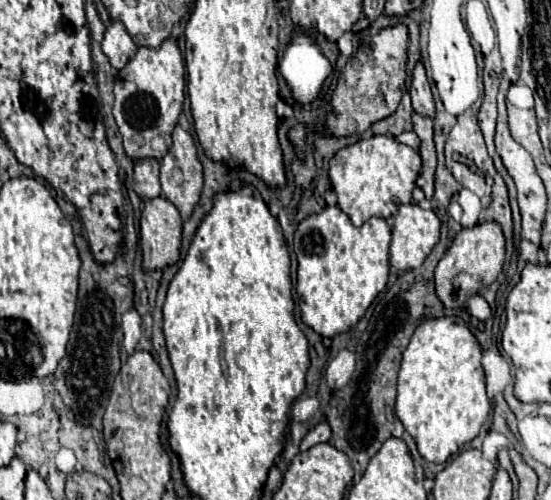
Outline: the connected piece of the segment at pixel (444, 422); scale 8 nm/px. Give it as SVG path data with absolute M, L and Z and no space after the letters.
M451 317L429 319L415 329L399 367L395 411L401 423L405 425L407 433L415 439L421 457L431 463L445 463L451 455L459 451L459 447L463 447L479 435L483 423L491 413L491 403L485 393L481 347L477 345L473 333L461 321L455 321Z

